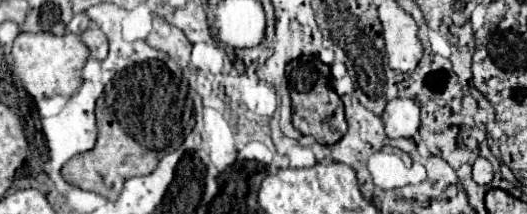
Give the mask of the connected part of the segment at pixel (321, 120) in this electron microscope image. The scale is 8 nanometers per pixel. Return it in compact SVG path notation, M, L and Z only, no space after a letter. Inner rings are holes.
M301 57L301 59L291 61L291 65L287 67L287 79L289 79L289 87L291 87L291 99L293 99L295 129L299 129L303 135L313 135L317 139L317 143L321 143L321 145L337 143L347 133L347 123L345 123L345 115L343 115L343 101L331 87L329 65L321 63L319 59L313 59L313 63L307 63L307 57ZM301 77L305 77L303 81L307 81L307 77L309 77L309 83L313 83L313 87L309 91L295 89L299 85Z

